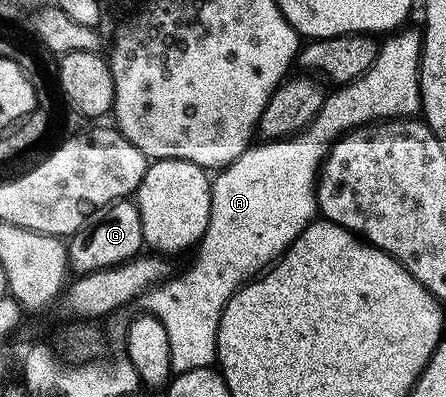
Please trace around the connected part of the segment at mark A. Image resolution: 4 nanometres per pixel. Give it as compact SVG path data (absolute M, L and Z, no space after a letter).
M391 37L387 39L390 40L387 44L385 42L381 45L378 61L366 75L352 84L339 87L335 96L334 93L327 95L326 105L306 131L290 137L289 140L262 142L251 146L235 164L221 169L213 177L210 229L206 231L206 237L197 249L199 252L194 265L178 277L175 275L158 287L151 288L140 300L141 311L164 322L164 330L168 330L175 373L188 374L192 370L214 368L218 364L218 331L228 302L242 287L281 260L300 234L317 219L318 177L330 147L346 133L355 132L365 124L376 124L379 120L405 120L421 113L422 50L418 46L410 48L409 40L400 37Z

